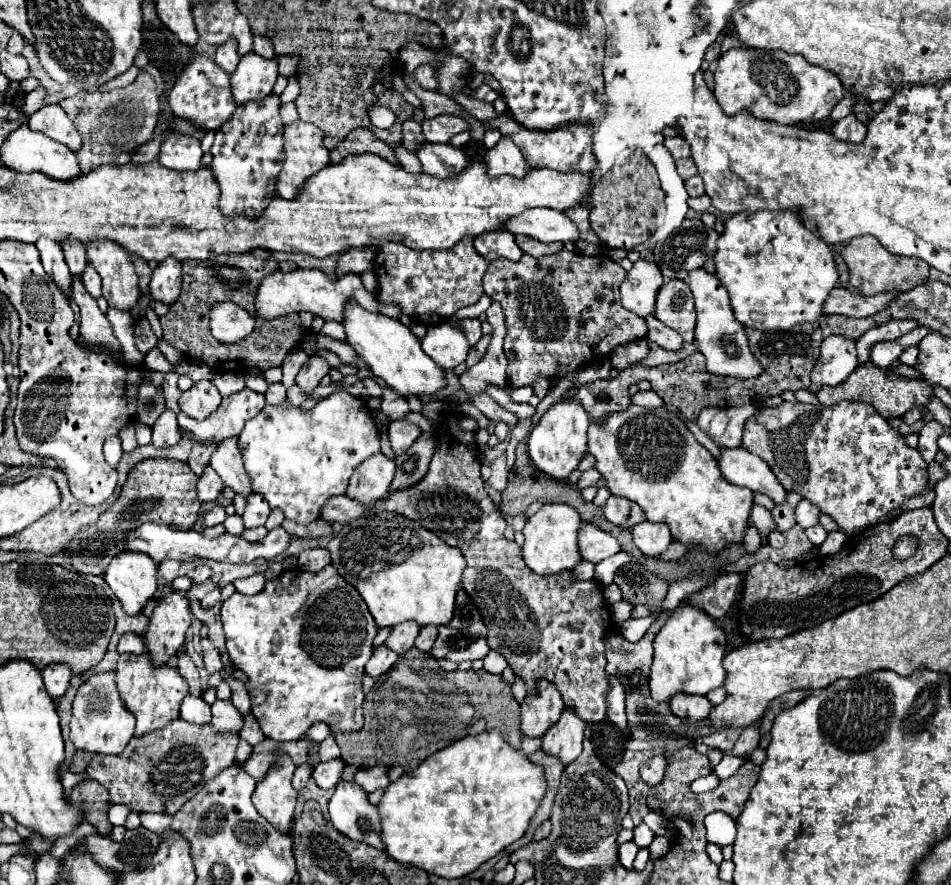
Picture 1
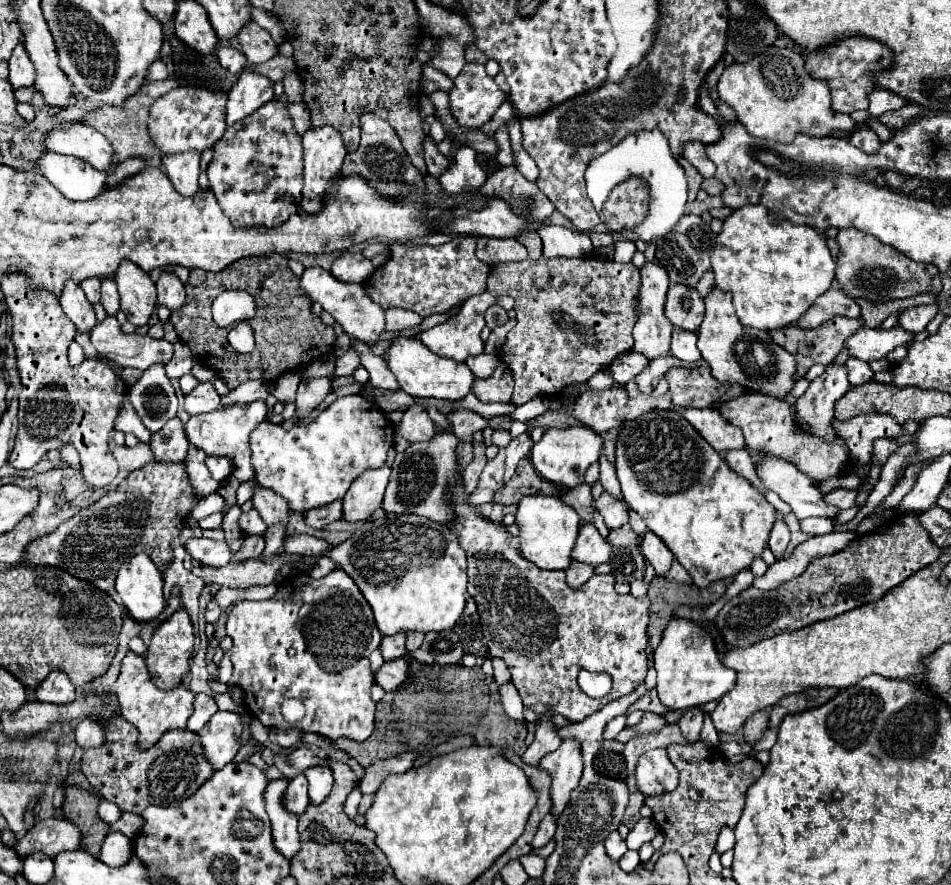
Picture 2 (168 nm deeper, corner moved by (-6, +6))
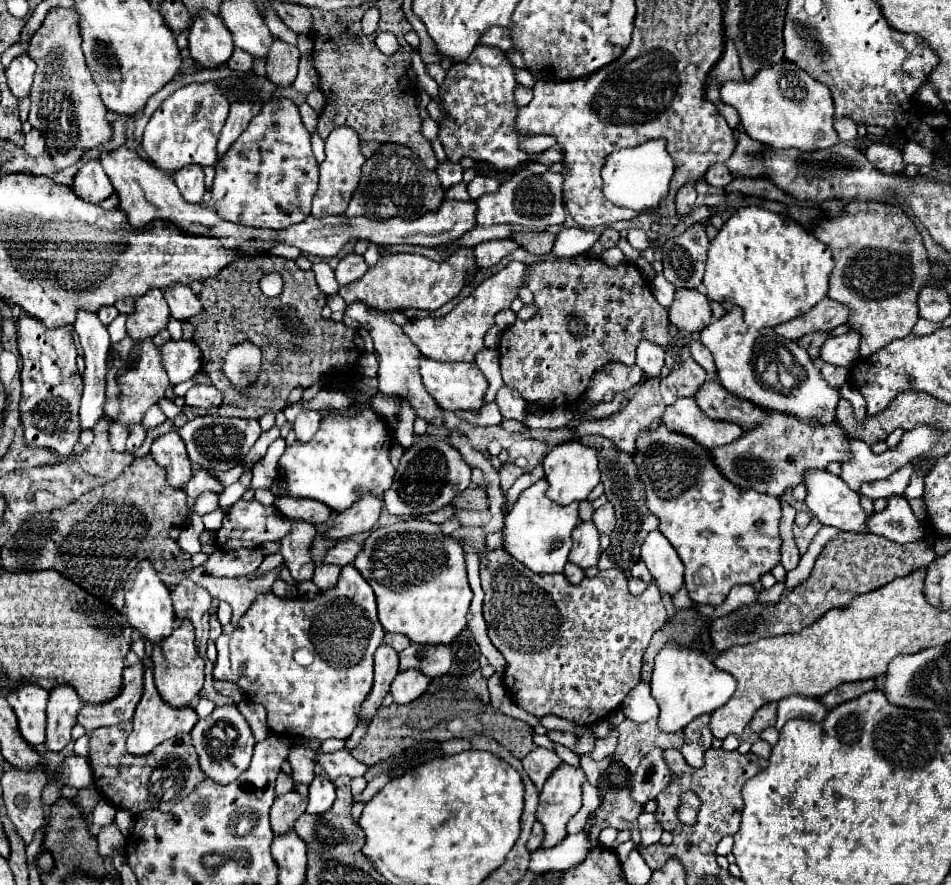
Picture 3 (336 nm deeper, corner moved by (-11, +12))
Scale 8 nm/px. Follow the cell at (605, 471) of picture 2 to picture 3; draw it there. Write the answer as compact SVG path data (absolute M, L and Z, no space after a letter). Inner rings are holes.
M607 363L591 379L587 397L593 403L601 403L607 391L629 391L633 385L641 381L641 377L643 377L643 371L639 371L637 365L627 367L623 363Z

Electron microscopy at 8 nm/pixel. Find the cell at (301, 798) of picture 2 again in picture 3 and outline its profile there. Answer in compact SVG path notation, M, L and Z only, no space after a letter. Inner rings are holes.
M289 791L285 795L275 797L275 803L271 807L271 827L275 833L285 833L293 829L299 815L303 815L307 809L307 797L303 797L297 791Z

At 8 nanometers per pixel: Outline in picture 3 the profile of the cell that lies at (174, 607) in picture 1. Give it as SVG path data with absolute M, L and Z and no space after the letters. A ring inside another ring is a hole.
M183 621L179 627L173 629L173 633L167 639L153 645L151 659L153 659L155 685L161 697L173 707L191 705L193 697L199 695L203 687L203 659L199 657L195 647L195 629L191 627L191 621Z

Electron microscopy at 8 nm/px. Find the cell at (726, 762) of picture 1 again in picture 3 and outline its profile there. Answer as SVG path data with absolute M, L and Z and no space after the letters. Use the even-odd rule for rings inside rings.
M785 697L779 701L779 709L777 709L777 723L775 729L779 731L789 719L801 717L801 719L809 719L809 721L823 721L823 717L827 715L827 709L817 701L817 699L809 699L809 697Z

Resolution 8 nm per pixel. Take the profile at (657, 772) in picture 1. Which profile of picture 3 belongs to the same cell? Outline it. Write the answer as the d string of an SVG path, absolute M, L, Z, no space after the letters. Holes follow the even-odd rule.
M655 747L641 759L641 763L633 775L631 797L641 805L655 799L667 787L667 783L671 783L671 777L673 777L671 773L673 771L669 769L669 765L663 757L663 749Z

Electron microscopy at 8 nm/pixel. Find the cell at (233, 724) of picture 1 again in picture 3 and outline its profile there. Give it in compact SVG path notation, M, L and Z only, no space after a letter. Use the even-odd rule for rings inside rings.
M235 705L215 707L209 717L197 721L197 725L191 731L191 737L193 737L193 745L195 745L195 751L199 755L199 763L205 775L209 779L215 779L217 783L235 781L251 763L255 739L251 735L251 729L245 717L239 713Z

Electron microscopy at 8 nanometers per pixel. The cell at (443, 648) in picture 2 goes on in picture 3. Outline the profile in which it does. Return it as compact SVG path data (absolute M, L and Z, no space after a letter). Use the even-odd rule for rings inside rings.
M411 643L399 653L399 669L419 669L427 677L443 675L451 667L451 645L425 645Z

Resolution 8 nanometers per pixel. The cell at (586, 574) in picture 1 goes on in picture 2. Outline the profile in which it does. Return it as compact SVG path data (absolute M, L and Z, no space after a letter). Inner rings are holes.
M572 561L568 571L566 571L566 583L572 589L580 589L592 575L594 575L594 567L592 565L584 565L580 561Z

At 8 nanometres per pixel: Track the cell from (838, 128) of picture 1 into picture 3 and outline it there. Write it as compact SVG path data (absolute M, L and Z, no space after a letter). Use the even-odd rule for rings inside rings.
M873 141L865 149L865 155L871 163L875 163L875 167L879 167L883 171L901 171L905 167L901 153L895 147L891 147L889 143L883 143L883 141Z

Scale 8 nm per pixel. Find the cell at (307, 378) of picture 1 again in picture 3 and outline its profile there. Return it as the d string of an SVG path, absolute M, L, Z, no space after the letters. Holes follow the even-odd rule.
M309 411L309 413L299 413L299 417L293 423L293 431L297 435L299 441L307 441L315 435L315 431L319 429L319 419L321 413L319 411Z

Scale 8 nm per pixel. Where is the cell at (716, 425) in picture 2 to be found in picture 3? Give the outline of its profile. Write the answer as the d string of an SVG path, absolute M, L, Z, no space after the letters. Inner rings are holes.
M681 397L669 405L661 421L671 429L693 437L697 443L707 445L709 449L729 445L743 435L743 429L737 423L715 421L707 417L693 397Z

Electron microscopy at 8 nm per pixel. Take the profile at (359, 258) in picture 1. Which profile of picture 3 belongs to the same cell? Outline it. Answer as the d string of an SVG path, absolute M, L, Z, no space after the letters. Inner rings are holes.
M349 253L347 257L343 257L335 269L335 279L339 285L347 285L347 283L353 283L357 279L361 279L367 271L367 263L363 259L363 255L357 255L357 253Z

